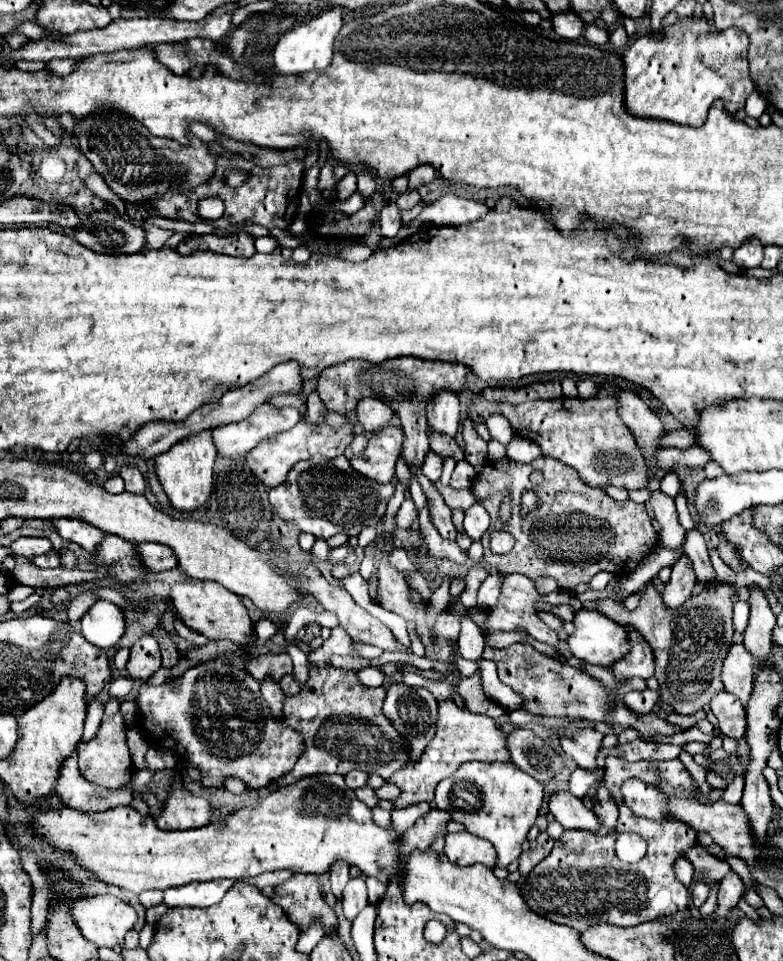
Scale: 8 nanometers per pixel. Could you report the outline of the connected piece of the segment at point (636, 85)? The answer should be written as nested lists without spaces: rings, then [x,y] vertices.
[[[690,18],[664,28],[660,34],[636,38],[622,54],[624,106],[628,114],[702,126],[714,100],[724,100],[724,110],[736,114],[748,98],[748,36],[738,28],[718,32],[706,18]]]

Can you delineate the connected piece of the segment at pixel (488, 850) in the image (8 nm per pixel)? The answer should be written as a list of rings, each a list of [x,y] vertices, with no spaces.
[[[470,832],[448,834],[444,852],[448,854],[448,860],[458,866],[484,864],[488,868],[494,868],[494,864],[496,864],[496,852],[494,852],[492,844]]]

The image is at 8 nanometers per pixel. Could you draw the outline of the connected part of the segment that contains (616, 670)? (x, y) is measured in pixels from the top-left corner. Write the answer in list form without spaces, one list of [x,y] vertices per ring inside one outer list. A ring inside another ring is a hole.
[[[626,630],[626,632],[628,632],[628,642],[630,642],[628,656],[620,658],[616,664],[610,666],[610,672],[620,686],[626,684],[628,680],[632,680],[634,676],[644,678],[644,680],[654,676],[652,648],[648,646],[648,642],[644,638],[640,638],[640,634],[636,630]]]

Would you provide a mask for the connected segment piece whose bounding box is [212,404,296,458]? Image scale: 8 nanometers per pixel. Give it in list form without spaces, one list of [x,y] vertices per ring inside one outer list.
[[[262,404],[240,422],[212,428],[212,440],[220,456],[236,458],[246,456],[264,438],[286,432],[292,426],[296,426],[296,408],[274,408],[272,404]]]

